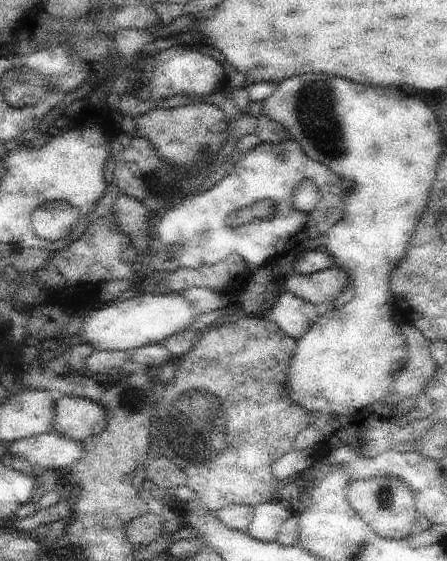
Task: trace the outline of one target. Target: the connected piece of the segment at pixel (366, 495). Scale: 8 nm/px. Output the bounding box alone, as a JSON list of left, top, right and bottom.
[347,476,420,540]

